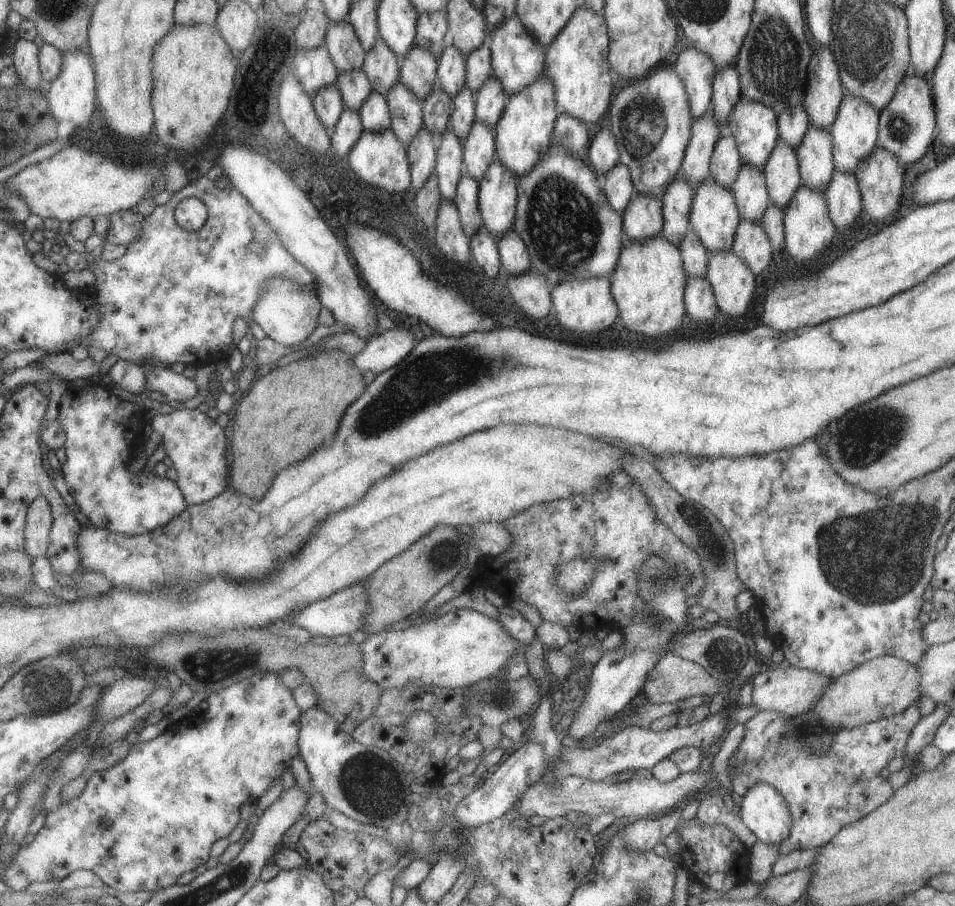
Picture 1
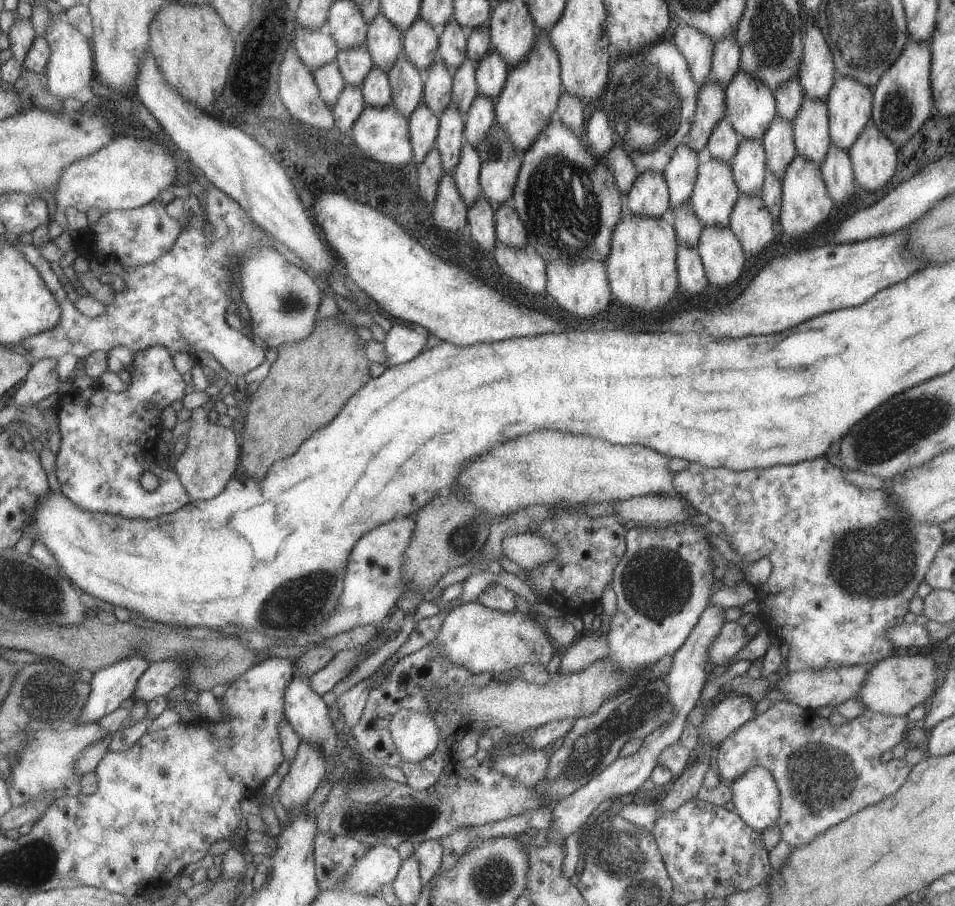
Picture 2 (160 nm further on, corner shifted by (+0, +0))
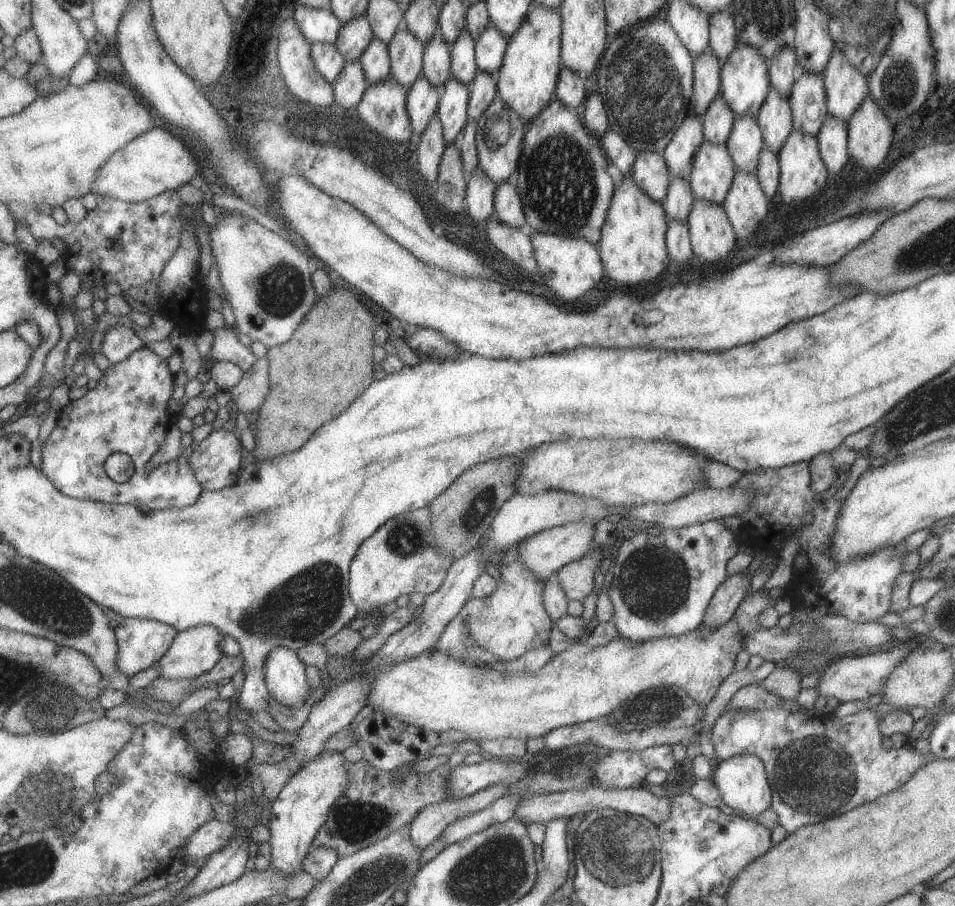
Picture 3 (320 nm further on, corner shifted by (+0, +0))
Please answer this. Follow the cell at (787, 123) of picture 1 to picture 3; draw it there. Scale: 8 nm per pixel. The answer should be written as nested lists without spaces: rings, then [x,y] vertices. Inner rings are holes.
[[[785,45],[776,50],[767,60],[767,74],[771,88],[788,98],[798,69],[795,51],[792,48]]]

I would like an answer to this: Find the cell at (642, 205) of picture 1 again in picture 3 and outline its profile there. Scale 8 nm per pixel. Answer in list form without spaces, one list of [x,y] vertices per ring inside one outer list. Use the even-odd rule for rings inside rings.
[[[660,151],[636,153],[630,175],[641,192],[661,202],[670,181],[670,174]]]

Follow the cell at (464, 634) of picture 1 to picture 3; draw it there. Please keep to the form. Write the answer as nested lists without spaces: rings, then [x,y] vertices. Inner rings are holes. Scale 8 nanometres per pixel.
[[[509,545],[501,552],[500,564],[496,566],[500,574],[496,587],[483,598],[469,596],[457,614],[464,620],[473,642],[499,661],[510,661],[528,650],[547,645],[554,625],[543,606],[544,582],[523,566],[516,546]]]

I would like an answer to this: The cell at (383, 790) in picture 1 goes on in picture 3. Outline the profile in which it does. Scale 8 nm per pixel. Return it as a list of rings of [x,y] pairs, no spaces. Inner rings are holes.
[[[273,647],[265,655],[262,675],[268,694],[286,707],[299,707],[312,687],[310,671],[297,657],[297,652],[285,647]]]

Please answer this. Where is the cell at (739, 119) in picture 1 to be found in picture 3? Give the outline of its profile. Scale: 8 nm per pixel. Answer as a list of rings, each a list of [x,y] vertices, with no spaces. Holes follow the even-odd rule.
[[[734,42],[731,52],[721,61],[719,78],[720,78],[720,95],[724,98],[726,105],[732,110],[735,116],[756,116],[758,108],[761,106],[767,91],[770,88],[770,82],[767,74],[767,60],[760,55],[756,46],[748,45],[746,42]]]

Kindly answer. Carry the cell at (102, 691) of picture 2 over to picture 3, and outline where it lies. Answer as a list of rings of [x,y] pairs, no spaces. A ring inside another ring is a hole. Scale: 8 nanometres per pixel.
[[[124,617],[114,628],[118,646],[116,665],[129,678],[145,670],[166,653],[176,635],[176,628],[161,621]]]

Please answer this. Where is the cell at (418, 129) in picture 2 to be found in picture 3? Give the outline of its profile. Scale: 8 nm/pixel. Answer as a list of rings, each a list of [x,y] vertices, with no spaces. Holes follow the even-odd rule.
[[[418,74],[413,84],[406,90],[406,109],[410,122],[411,140],[417,142],[417,137],[423,132],[429,119],[436,114],[440,89],[433,86],[423,74]]]

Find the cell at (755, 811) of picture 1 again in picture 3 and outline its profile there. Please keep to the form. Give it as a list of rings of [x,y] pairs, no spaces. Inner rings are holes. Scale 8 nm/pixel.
[[[738,754],[725,760],[713,762],[709,779],[719,791],[719,796],[731,810],[755,818],[762,810],[770,806],[772,792],[767,782],[764,764],[752,754]]]

